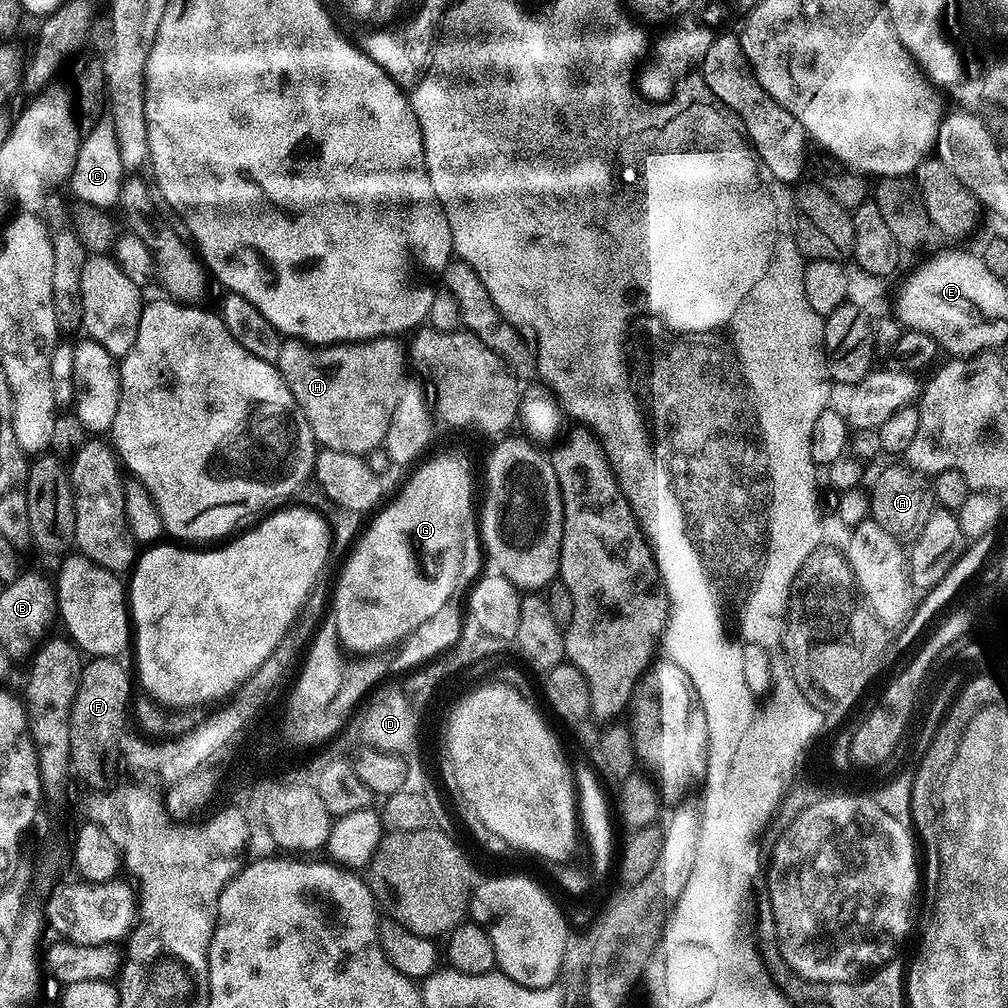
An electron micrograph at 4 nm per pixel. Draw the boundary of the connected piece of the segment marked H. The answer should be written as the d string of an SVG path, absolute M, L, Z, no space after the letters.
M379 336L377 340L317 346L285 339L275 365L306 422L310 422L321 449L363 457L383 445L402 389L400 371L404 360L406 364L406 352L400 349L400 342L390 336Z

